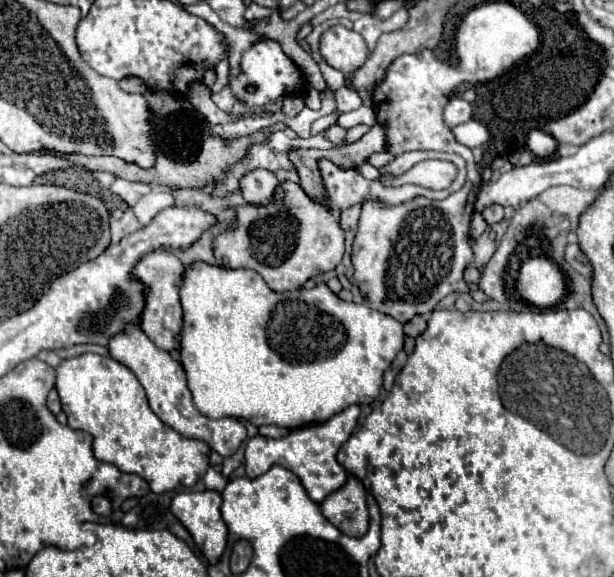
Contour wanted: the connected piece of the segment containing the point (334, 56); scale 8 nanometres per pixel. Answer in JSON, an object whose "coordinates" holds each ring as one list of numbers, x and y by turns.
{"coordinates":[[336,25,324,33,320,53,328,65,342,71,344,75,354,73,368,59,366,41,356,31,346,29,342,25]]}

